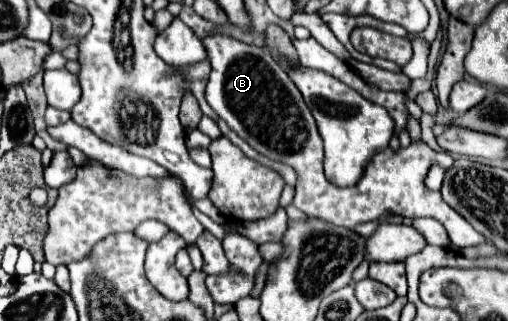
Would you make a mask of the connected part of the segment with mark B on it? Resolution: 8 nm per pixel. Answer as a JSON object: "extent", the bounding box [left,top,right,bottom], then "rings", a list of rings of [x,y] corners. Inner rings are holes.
{"extent":[204,36,486,248],"rings":[[[228,36],[204,38],[204,46],[212,64],[210,80],[206,86],[208,104],[254,150],[272,160],[286,162],[296,170],[298,184],[294,206],[304,214],[344,228],[376,220],[384,214],[402,218],[430,216],[446,228],[448,238],[454,246],[462,248],[486,242],[484,236],[476,232],[458,212],[454,212],[438,192],[430,192],[424,184],[424,178],[432,164],[438,164],[442,168],[452,166],[454,158],[450,154],[434,152],[422,140],[410,142],[408,148],[400,148],[398,152],[394,152],[392,148],[384,148],[374,154],[356,186],[334,186],[326,180],[322,170],[324,150],[316,122],[302,94],[296,90],[294,82],[288,80],[288,74],[278,66],[278,62],[264,48],[242,44]]]}

